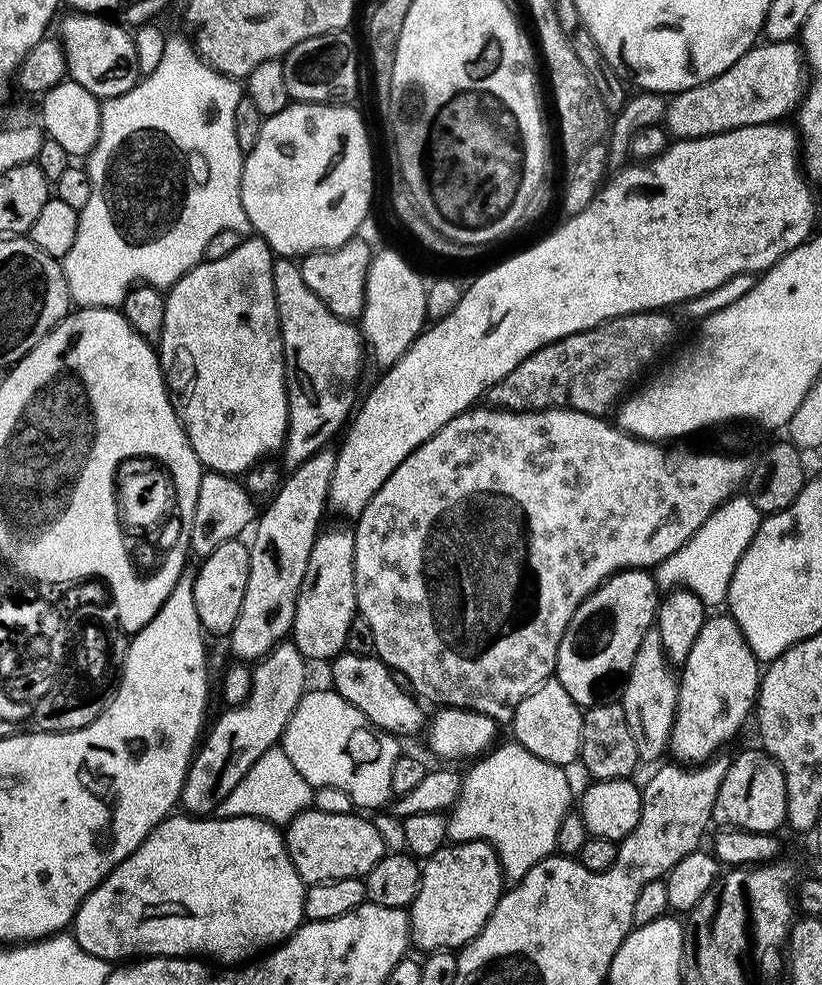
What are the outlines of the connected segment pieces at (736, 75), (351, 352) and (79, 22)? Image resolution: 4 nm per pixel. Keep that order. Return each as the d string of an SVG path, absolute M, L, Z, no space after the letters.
M795 39L768 40L757 43L730 70L718 74L718 78L710 78L710 82L702 82L698 86L677 92L671 97L672 105L665 114L663 123L669 133L673 132L676 140L689 140L722 134L726 130L738 130L742 126L758 126L759 124L775 124L785 119L784 115L791 113L804 99L806 80L806 56L801 45Z
M288 258L277 259L272 266L272 277L274 278L274 294L276 295L276 313L280 319L280 337L284 343L284 373L286 374L286 382L288 383L288 432L284 435L282 457L284 456L285 462L288 463L287 467L294 469L302 462L306 462L318 449L329 447L329 445L333 443L332 439L334 439L336 435L337 439L337 437L341 435L342 429L349 423L350 413L353 411L354 405L358 400L358 396L356 398L356 383L360 380L360 367L364 364L364 356L366 360L366 345L361 329L357 327L353 321L343 320L335 316L332 311L305 286L302 282L299 263L293 262Z
M69 13L59 21L58 34L64 50L65 69L69 79L86 88L99 100L128 93L140 78L133 35L115 21L93 13Z

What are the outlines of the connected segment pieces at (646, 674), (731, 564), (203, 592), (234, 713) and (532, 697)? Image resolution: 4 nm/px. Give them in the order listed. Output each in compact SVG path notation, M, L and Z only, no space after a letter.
M653 626L646 638L642 638L638 654L634 654L634 666L630 670L627 682L624 683L622 697L626 722L630 722L630 734L634 734L634 746L638 746L641 761L659 761L659 756L669 751L679 694L677 673L673 665L669 664L668 655L662 646L662 638Z
M737 495L727 500L690 538L690 542L682 545L670 558L666 558L654 569L656 583L661 589L671 590L677 586L689 588L702 598L706 606L723 605L728 599L728 587L744 551L750 546L752 539L760 528L762 513L747 495Z
M243 539L227 540L199 561L200 569L192 580L194 610L198 610L200 624L209 637L227 637L234 630L234 622L238 622L238 610L242 610L242 597L246 595L246 578L250 570L248 549L249 545Z
M290 640L281 641L268 653L268 655L264 657L264 659L255 661L254 667L252 668L252 689L246 698L246 702L225 707L223 709L225 712L222 713L213 724L211 721L206 735L201 739L196 749L196 755L192 757L192 765L188 768L186 782L182 786L182 794L180 795L179 807L183 809L185 813L191 814L196 818L211 817L213 813L219 809L220 803L226 798L226 794L230 794L230 790L234 790L234 786L238 786L238 782L242 782L242 778L246 778L246 770L250 770L250 766L254 766L254 762L258 762L258 758L262 758L262 754L266 754L266 750L275 747L281 741L281 738L284 735L284 730L288 725L290 714L292 714L297 708L298 702L306 691L306 666L308 666L307 659L297 650L296 645Z
M549 678L517 706L510 727L516 735L513 736L515 743L521 744L531 754L546 762L569 766L572 763L575 765L580 758L583 721L580 705L570 698L570 694L566 694L559 680Z

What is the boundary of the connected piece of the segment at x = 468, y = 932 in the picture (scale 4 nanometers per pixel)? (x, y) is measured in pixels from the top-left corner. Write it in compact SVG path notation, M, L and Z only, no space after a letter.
M484 840L447 843L439 848L420 869L420 885L411 908L407 909L410 922L411 943L421 948L421 953L459 950L486 926L490 914L494 914L494 906L498 906L500 897L506 891L506 879L503 866L500 865L499 854L491 844Z

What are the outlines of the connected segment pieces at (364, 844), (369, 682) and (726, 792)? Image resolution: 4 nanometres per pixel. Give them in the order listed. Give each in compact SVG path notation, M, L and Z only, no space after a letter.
M311 807L306 812L300 812L283 829L282 835L284 845L290 854L290 862L294 862L294 870L298 870L301 880L305 885L321 884L327 880L338 878L354 878L367 876L370 870L386 854L386 847L382 835L375 828L373 821L364 814L357 814L355 811L346 814L326 814L319 812L316 807Z
M345 650L331 661L330 667L331 687L339 696L346 698L346 702L353 704L368 719L368 723L381 733L405 738L404 736L414 735L420 727L420 731L425 727L426 712L424 716L423 710L420 709L421 701L397 679L392 669L379 656L359 656Z
M763 747L748 748L731 757L726 778L718 790L712 815L715 823L729 828L741 828L747 832L775 833L779 824L788 819L786 810L786 778L782 766Z

